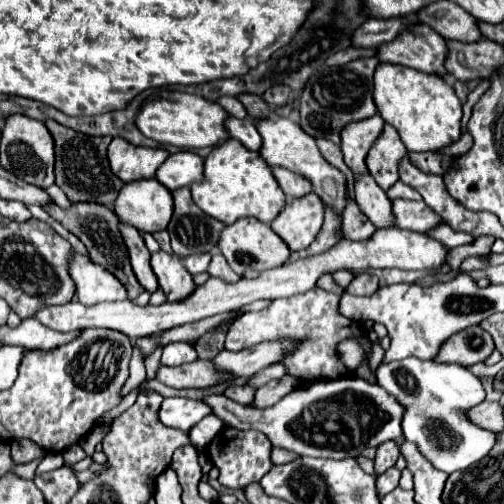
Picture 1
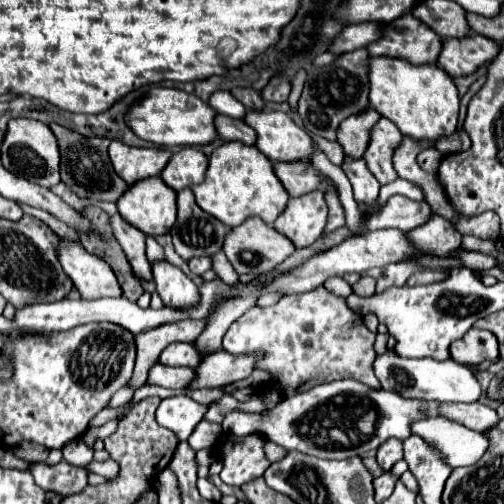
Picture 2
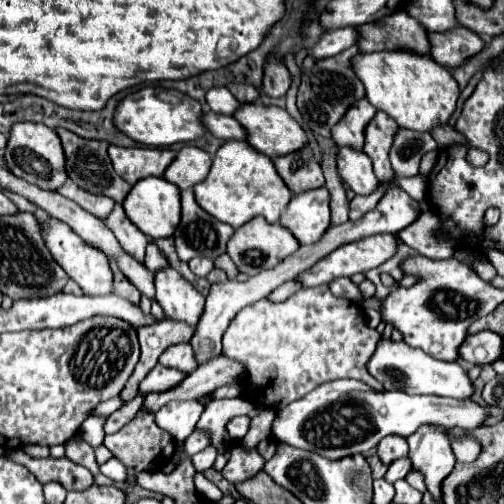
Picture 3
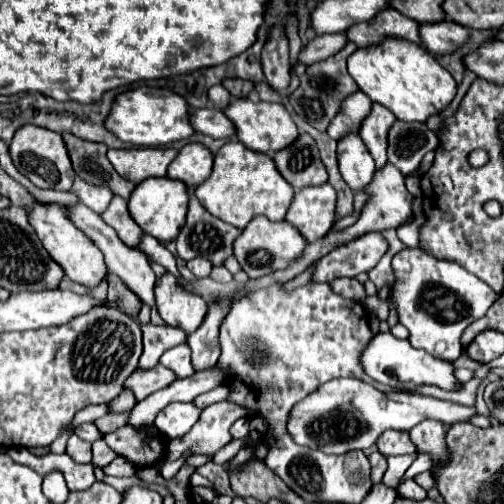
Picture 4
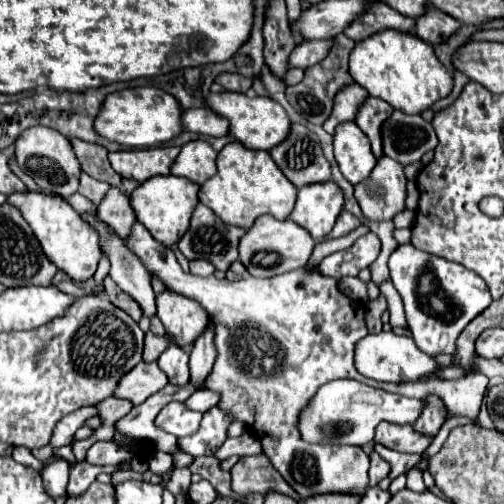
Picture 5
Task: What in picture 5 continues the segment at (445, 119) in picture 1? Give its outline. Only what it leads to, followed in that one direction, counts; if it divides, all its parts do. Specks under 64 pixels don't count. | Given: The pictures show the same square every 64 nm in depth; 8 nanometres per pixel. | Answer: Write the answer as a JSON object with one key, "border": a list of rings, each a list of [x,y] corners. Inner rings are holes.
{"border":[[[392,28],[356,42],[350,52],[350,76],[364,86],[370,96],[382,98],[392,108],[400,108],[408,114],[420,114],[452,90],[452,74],[436,58],[432,44],[424,42],[416,34]]]}

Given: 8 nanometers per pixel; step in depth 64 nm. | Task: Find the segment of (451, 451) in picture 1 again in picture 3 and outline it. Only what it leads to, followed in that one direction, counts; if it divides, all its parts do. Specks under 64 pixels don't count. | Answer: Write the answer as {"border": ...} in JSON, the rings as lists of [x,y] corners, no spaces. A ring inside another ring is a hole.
{"border":[[[380,338],[376,352],[368,360],[368,372],[384,384],[386,390],[402,390],[408,394],[436,394],[450,398],[470,398],[474,388],[466,370],[462,370],[456,362],[444,362],[428,356],[420,348],[410,348],[404,340],[394,342],[392,338]],[[468,436],[450,440],[450,444],[452,444],[452,450],[454,450],[458,462],[472,462],[472,460],[476,460],[476,456],[480,452],[480,444]]]}

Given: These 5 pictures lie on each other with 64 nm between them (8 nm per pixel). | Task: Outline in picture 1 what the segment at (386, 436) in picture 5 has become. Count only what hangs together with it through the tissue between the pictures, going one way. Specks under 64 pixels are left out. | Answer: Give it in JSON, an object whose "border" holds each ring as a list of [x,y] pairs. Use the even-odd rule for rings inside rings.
{"border":[[[388,440],[388,442],[380,444],[380,448],[376,452],[376,458],[374,458],[374,462],[376,462],[376,474],[382,474],[388,468],[392,468],[396,464],[398,456],[400,456],[400,448],[398,448],[396,442]]]}

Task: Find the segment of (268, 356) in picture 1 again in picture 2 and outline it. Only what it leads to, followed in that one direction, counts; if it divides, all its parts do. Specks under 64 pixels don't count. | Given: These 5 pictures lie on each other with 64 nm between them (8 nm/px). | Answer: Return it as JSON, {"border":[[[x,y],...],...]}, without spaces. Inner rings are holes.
{"border":[[[224,350],[202,358],[196,368],[196,378],[190,382],[186,390],[200,388],[222,388],[226,384],[244,380],[252,374],[256,364],[256,356],[232,356]]]}

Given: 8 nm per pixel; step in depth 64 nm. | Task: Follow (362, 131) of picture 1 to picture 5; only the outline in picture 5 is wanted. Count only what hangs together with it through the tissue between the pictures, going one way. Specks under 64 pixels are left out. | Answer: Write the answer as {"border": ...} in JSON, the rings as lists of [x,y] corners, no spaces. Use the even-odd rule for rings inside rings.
{"border":[[[356,82],[342,86],[340,92],[336,92],[336,96],[334,96],[334,108],[332,108],[330,118],[324,122],[324,130],[328,134],[334,134],[334,128],[338,124],[342,124],[346,120],[354,120],[360,102],[366,96],[368,96],[368,92],[360,84],[356,84]]]}

